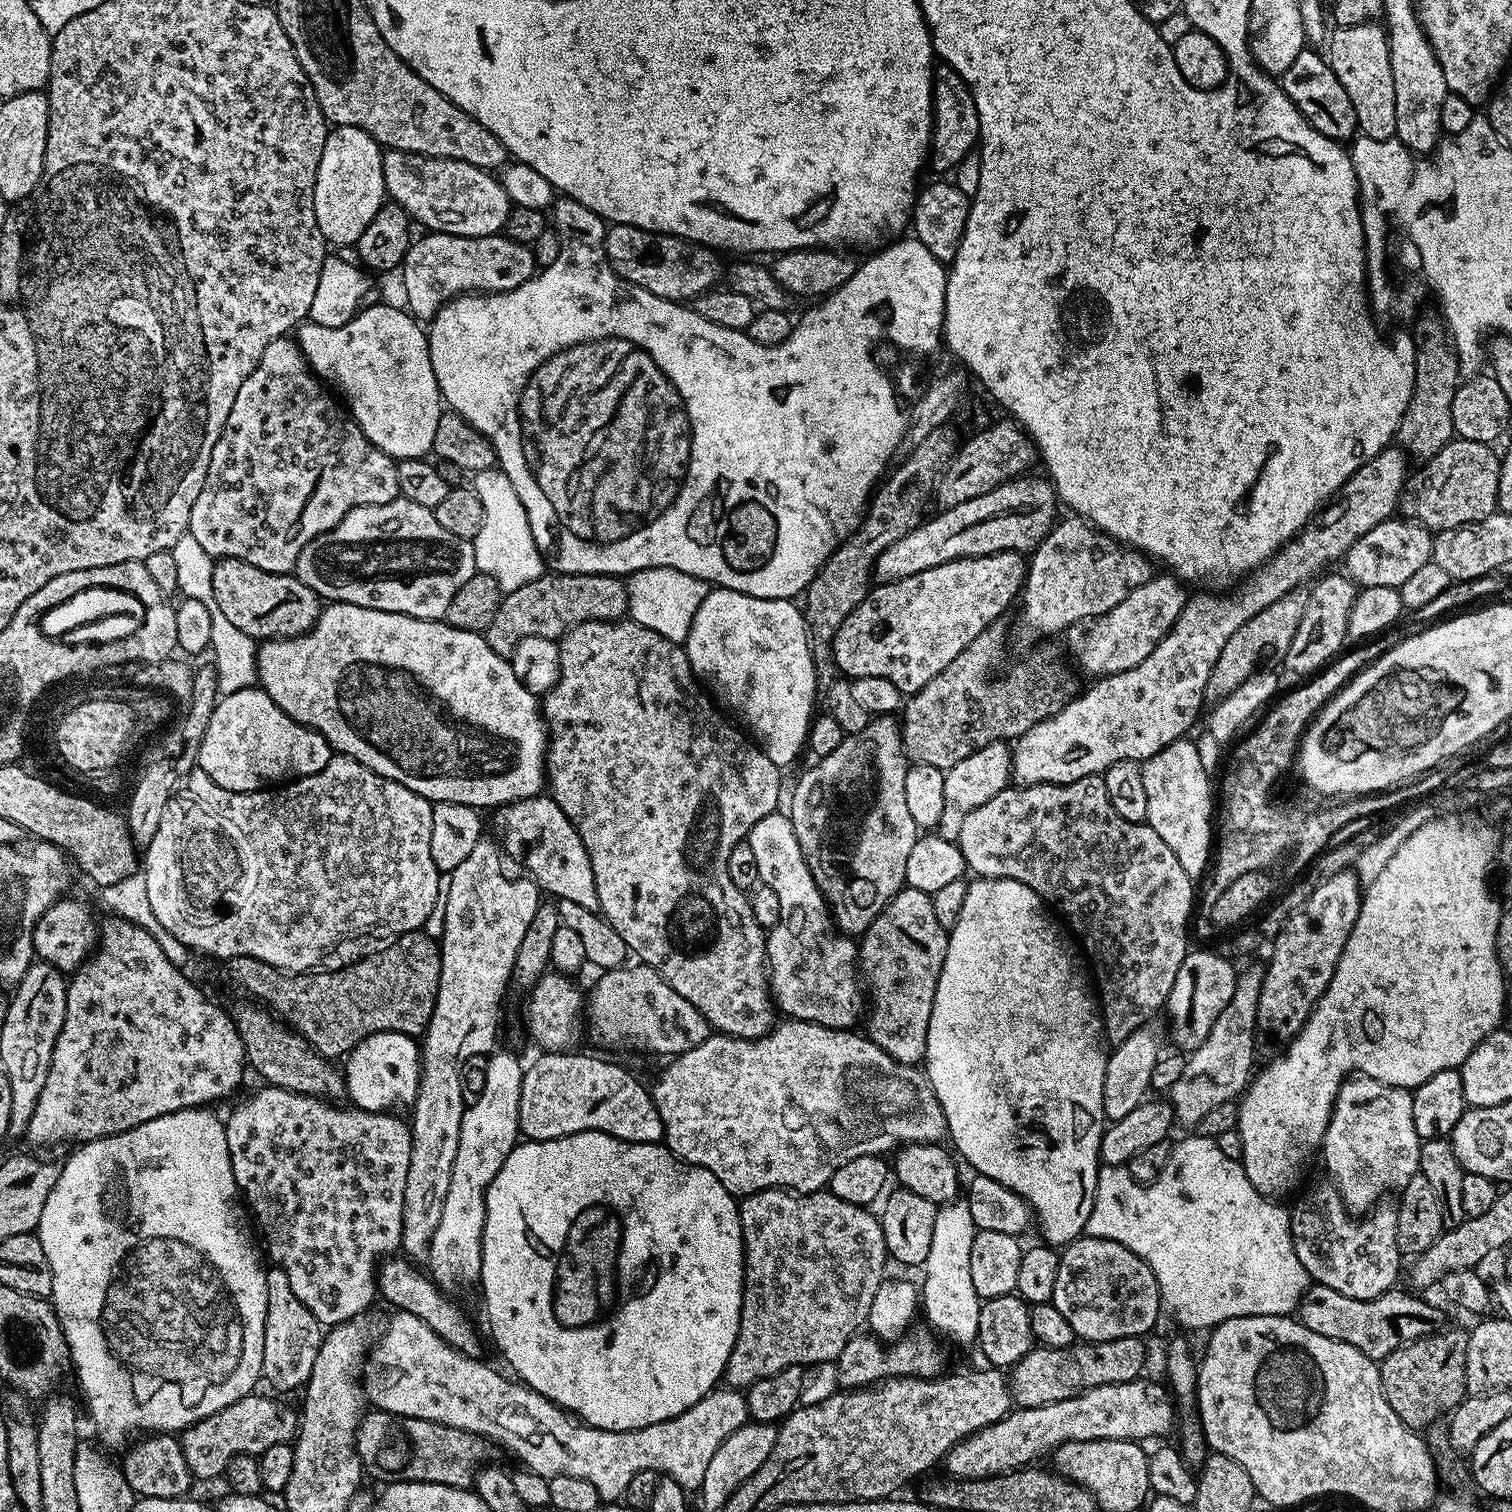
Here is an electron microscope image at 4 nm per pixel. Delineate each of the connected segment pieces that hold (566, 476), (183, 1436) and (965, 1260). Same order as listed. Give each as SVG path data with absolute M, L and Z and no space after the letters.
M567 198L557 199L554 204L555 212L554 227L560 233L560 253L558 254L558 262L554 262L554 266L540 268L532 279L522 282L522 286L509 292L457 296L449 304L440 308L438 314L433 316L427 325L430 362L434 366L434 378L440 387L443 403L451 411L458 413L466 422L470 422L470 426L474 426L474 430L481 432L491 442L493 450L496 451L496 464L500 471L506 474L506 478L510 478L510 486L514 486L514 490L518 490L518 498L526 510L530 530L534 534L534 542L545 561L555 571L572 572L573 574L603 574L603 576L624 578L631 573L641 572L647 568L673 568L682 574L690 574L699 580L707 580L722 588L738 590L742 594L750 594L754 598L792 600L799 597L807 589L811 580L816 577L820 567L828 561L832 551L844 543L859 528L874 489L881 483L882 477L889 471L890 465L893 463L892 455L895 454L896 447L899 449L904 443L904 429L910 423L908 411L913 407L918 396L918 388L916 392L916 360L924 360L942 348L946 282L948 281L945 265L941 264L938 258L934 258L934 254L930 254L930 250L926 250L926 246L922 246L920 240L915 238L909 238L909 240L900 240L904 238L893 239L896 240L893 244L885 243L883 247L876 250L881 250L881 252L874 253L865 264L863 262L857 263L856 272L847 282L829 296L823 297L817 303L820 305L810 309L801 320L797 319L791 334L781 344L766 346L750 339L747 331L739 332L738 330L730 330L726 326L714 326L714 322L706 322L706 318L699 316L690 306L685 306L674 300L663 300L661 296L650 294L650 290L642 290L642 286L634 286L623 280L608 265L605 240L606 221L598 214L594 214L594 210L582 206L582 202Z
M243 1396L229 1408L210 1414L179 1433L180 1453L197 1481L223 1477L230 1458L259 1457L275 1444L289 1443L298 1432L298 1412L280 1400L268 1396Z
M957 1198L950 1204L937 1207L934 1234L930 1238L930 1254L926 1254L922 1265L922 1316L928 1319L927 1327L933 1333L939 1334L945 1341L953 1340L956 1344L971 1345L978 1334L982 1298L978 1290L974 1290L970 1275L970 1249L974 1247L977 1231L967 1199Z

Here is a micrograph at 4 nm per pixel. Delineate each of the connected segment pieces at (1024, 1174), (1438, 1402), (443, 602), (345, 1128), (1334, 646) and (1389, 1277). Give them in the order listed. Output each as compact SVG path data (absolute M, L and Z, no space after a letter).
M973 879L966 890L966 902L962 902L962 914L948 932L948 949L942 962L942 974L938 978L938 990L934 994L934 1010L930 1014L930 1030L926 1034L924 1055L926 1065L928 1064L928 1083L931 1084L946 1114L947 1135L950 1140L952 1136L951 1147L958 1153L959 1159L963 1163L965 1160L973 1168L973 1173L994 1178L994 1182L1002 1182L1002 1186L1017 1192L1032 1209L1035 1223L1040 1223L1040 1232L1045 1236L1041 1237L1052 1246L1067 1246L1084 1232L1086 1222L1090 1218L1090 1210L1094 1206L1096 1183L1102 1167L1100 1140L1104 1137L1106 1120L1111 1122L1126 1118L1127 1114L1144 1102L1151 1089L1151 1071L1154 1070L1157 1058L1162 1054L1160 1038L1166 1034L1161 1021L1158 1023L1154 1018L1148 1020L1134 1034L1115 1045L1108 1059L1109 1049L1106 1047L1102 1008L1094 995L1089 969L1074 940L1072 945L1071 939L1073 940L1073 937L1065 931L1061 921L1049 911L1040 896L1034 890L1030 890L1030 886L1017 880Z
M1449 1327L1447 1330L1434 1332L1430 1336L1420 1336L1417 1340L1410 1340L1407 1344L1396 1348L1384 1360L1379 1361L1380 1385L1386 1394L1386 1402L1390 1402L1390 1410L1402 1418L1407 1428L1424 1430L1427 1424L1432 1424L1440 1415L1451 1413L1457 1408L1466 1395L1466 1346L1468 1332Z
M397 498L385 504L358 506L347 512L338 526L314 538L302 554L298 554L294 574L328 602L366 606L423 620L444 620L454 594L458 594L458 590L462 590L478 571L472 545L473 541L442 530L433 509Z
M264 1086L261 1092L256 1092L249 1100L242 1101L229 1116L226 1116L224 1125L226 1146L230 1150L230 1162L234 1170L236 1187L242 1193L250 1209L251 1219L262 1237L267 1259L269 1261L272 1259L271 1263L283 1270L286 1278L290 1278L290 1286L298 1302L302 1302L306 1310L310 1310L310 1314L318 1318L321 1326L335 1326L344 1324L347 1320L357 1319L362 1314L360 1312L367 1308L368 1303L374 1298L377 1299L378 1265L385 1257L391 1257L401 1247L404 1191L406 1190L406 1174L410 1170L412 1130L407 1119L399 1120L398 1117L392 1115L396 1114L391 1111L367 1112L355 1106L337 1106L319 1096L307 1096L301 1092L287 1092L285 1088Z
M1321 575L1315 581L1316 589L1311 589L1306 614L1302 614L1302 622L1298 622L1298 630L1294 630L1294 642L1290 642L1286 661L1286 668L1292 672L1311 674L1323 668L1345 647L1344 640L1349 639L1350 610L1356 601L1358 588L1347 575L1328 575Z
M1324 1182L1314 1185L1296 1205L1291 1205L1290 1230L1294 1254L1298 1254L1298 1262L1302 1262L1302 1266L1315 1283L1330 1286L1330 1290L1338 1290L1338 1294L1346 1294L1346 1298L1359 1300L1373 1300L1384 1292L1393 1291L1395 1284L1392 1283L1400 1272L1402 1257L1398 1250L1396 1233L1396 1204L1387 1203L1373 1207L1363 1218L1354 1218L1353 1213L1344 1207L1340 1191L1331 1182Z

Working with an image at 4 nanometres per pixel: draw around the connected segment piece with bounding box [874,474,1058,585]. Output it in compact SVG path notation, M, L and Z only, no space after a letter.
M1024 474L1008 480L978 498L937 511L937 516L929 515L924 523L910 530L906 538L898 538L894 546L886 546L886 550L878 554L874 569L875 583L898 582L902 578L910 578L910 574L930 570L930 566L942 566L942 562L961 560L963 556L989 556L999 552L1031 553L1053 528L1058 509L1058 497L1052 481L1047 478L1039 480L1032 475Z

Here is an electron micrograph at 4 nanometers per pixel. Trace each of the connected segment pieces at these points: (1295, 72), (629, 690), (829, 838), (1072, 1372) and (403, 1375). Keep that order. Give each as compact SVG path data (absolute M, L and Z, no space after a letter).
M1305 50L1294 58L1290 70L1286 70L1282 77L1282 87L1284 93L1294 102L1297 113L1318 130L1326 138L1337 142L1348 142L1357 135L1356 115L1354 106L1350 103L1350 94L1342 90L1342 82L1334 74L1334 70L1328 65L1327 59L1320 56L1316 50Z
M621 618L576 624L560 637L558 643L560 677L556 685L542 697L542 715L546 721L548 734L546 784L552 799L556 801L562 814L570 818L574 830L578 830L590 854L590 862L594 866L594 886L598 886L600 915L610 926L614 926L614 930L618 930L618 934L622 934L622 942L626 942L629 953L634 954L637 961L653 968L668 985L678 990L678 994L682 994L682 998L686 998L690 1006L698 1009L717 1033L737 1036L743 1040L756 1040L766 1035L772 1031L778 1020L777 1009L770 999L769 969L766 967L766 932L759 922L752 918L749 897L740 892L738 886L734 886L734 882L730 882L728 859L730 850L747 841L750 830L758 821L777 811L781 769L777 768L774 762L770 762L764 751L743 731L736 732L737 725L731 719L724 720L723 711L716 712L717 705L692 673L683 647L675 644L670 638L662 638L662 634L641 624L635 624L630 618Z
M895 715L869 719L866 730L845 735L842 746L819 757L792 792L790 815L806 866L828 901L835 927L853 938L863 937L888 901L905 887L906 858L918 835L906 807L906 770L910 761L904 755L900 725Z
M1138 1336L1114 1338L1106 1342L1075 1342L1068 1348L1033 1347L1010 1370L1012 1401L1019 1408L1034 1409L1074 1398L1087 1388L1121 1384L1137 1379L1144 1368L1148 1352Z
M397 1310L392 1314L384 1333L377 1338L376 1345L372 1348L372 1361L368 1365L365 1363L362 1368L362 1392L373 1409L395 1416L433 1420L478 1434L492 1441L493 1445L500 1447L501 1444L506 1451L513 1452L521 1460L520 1464L536 1475L550 1477L570 1474L570 1478L586 1478L586 1482L594 1482L594 1490L598 1490L601 1501L604 1502L619 1501L626 1486L630 1486L630 1478L634 1478L634 1474L642 1474L642 1470L668 1476L685 1490L699 1489L702 1478L706 1478L706 1466L710 1458L714 1458L714 1450L718 1450L718 1446L722 1446L722 1442L730 1438L734 1430L750 1420L745 1393L720 1386L694 1402L694 1406L669 1420L625 1432L595 1428L585 1424L579 1416L559 1408L542 1394L533 1392L527 1384L515 1379L507 1380L502 1373L495 1372L490 1365L484 1364L483 1359L475 1360L463 1356L458 1350L451 1348L441 1336L434 1334L434 1330L430 1330L430 1326L414 1314Z

